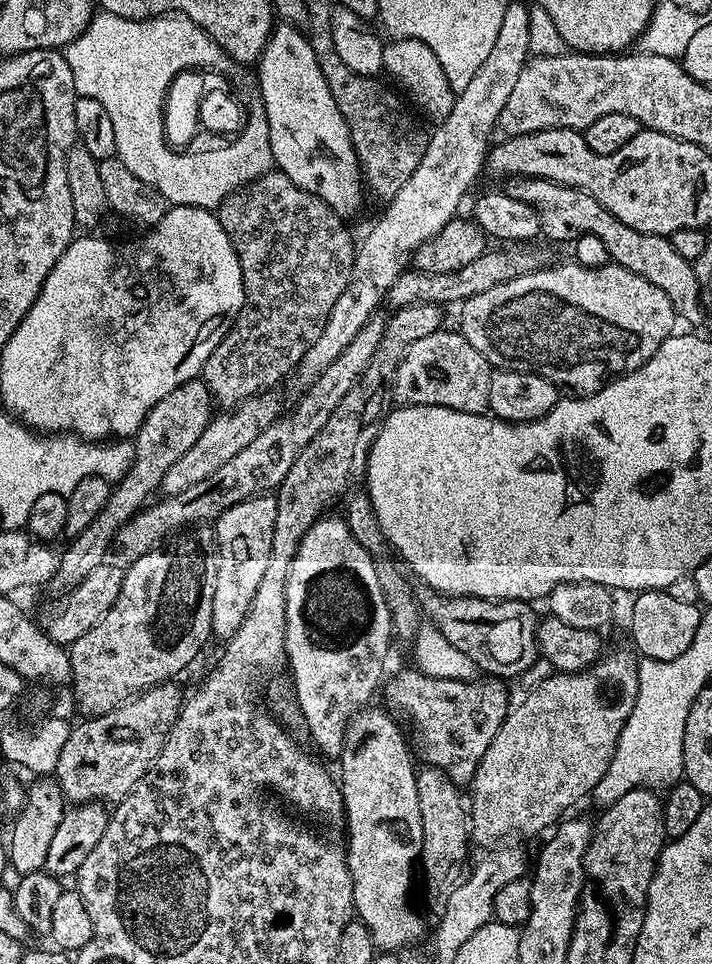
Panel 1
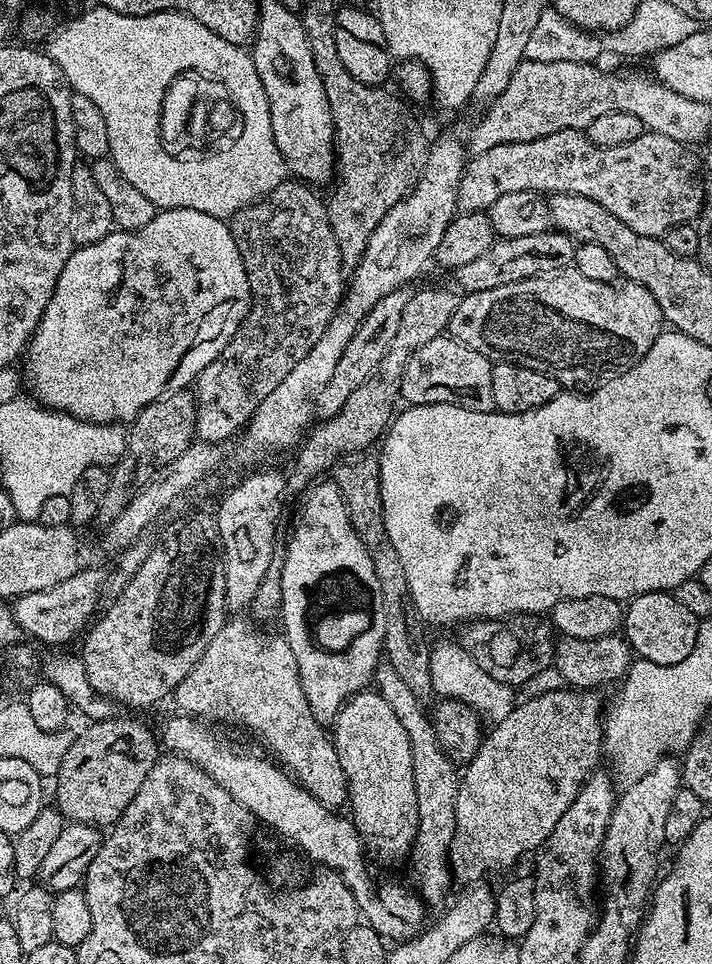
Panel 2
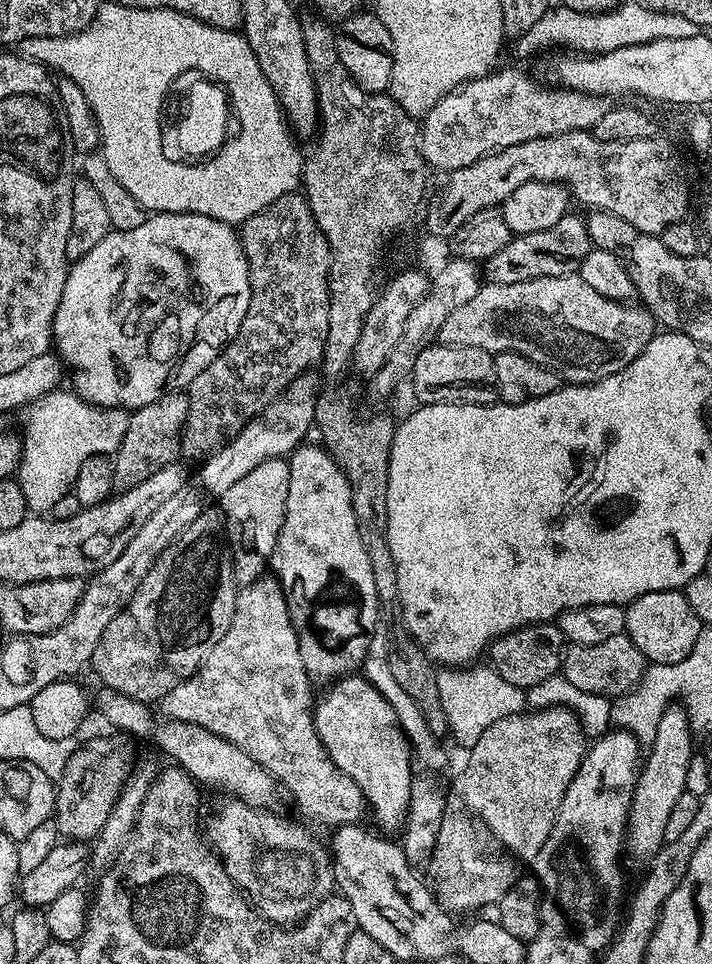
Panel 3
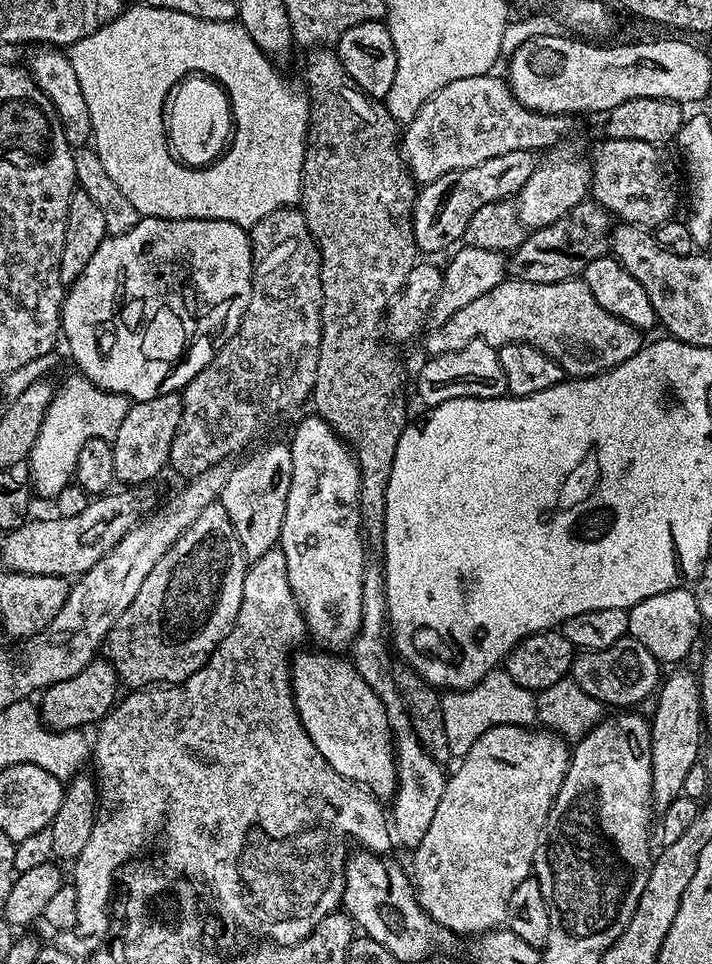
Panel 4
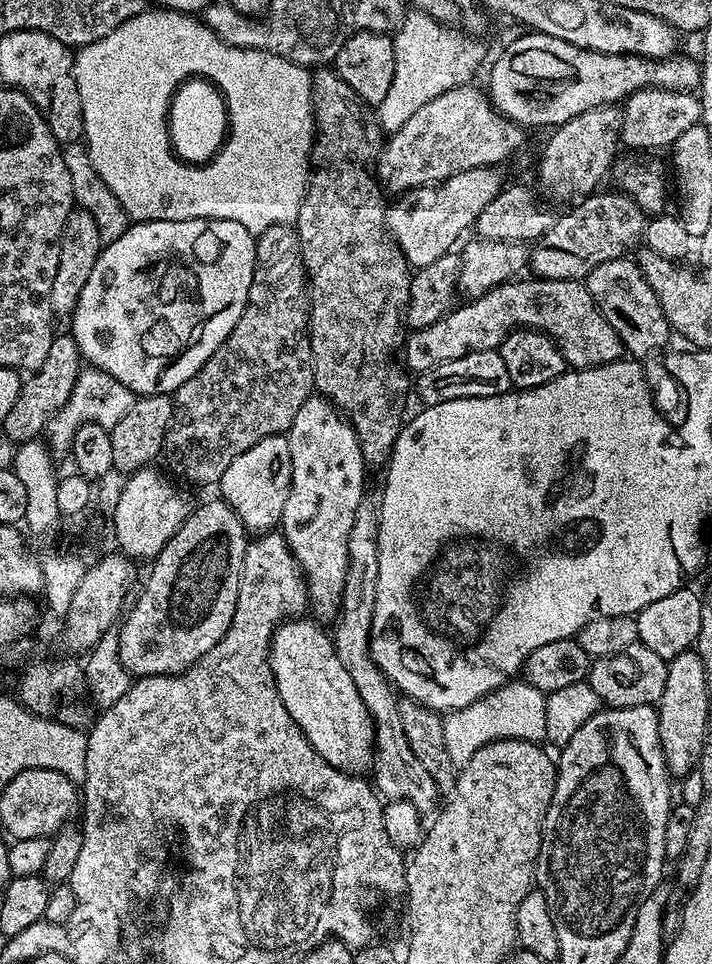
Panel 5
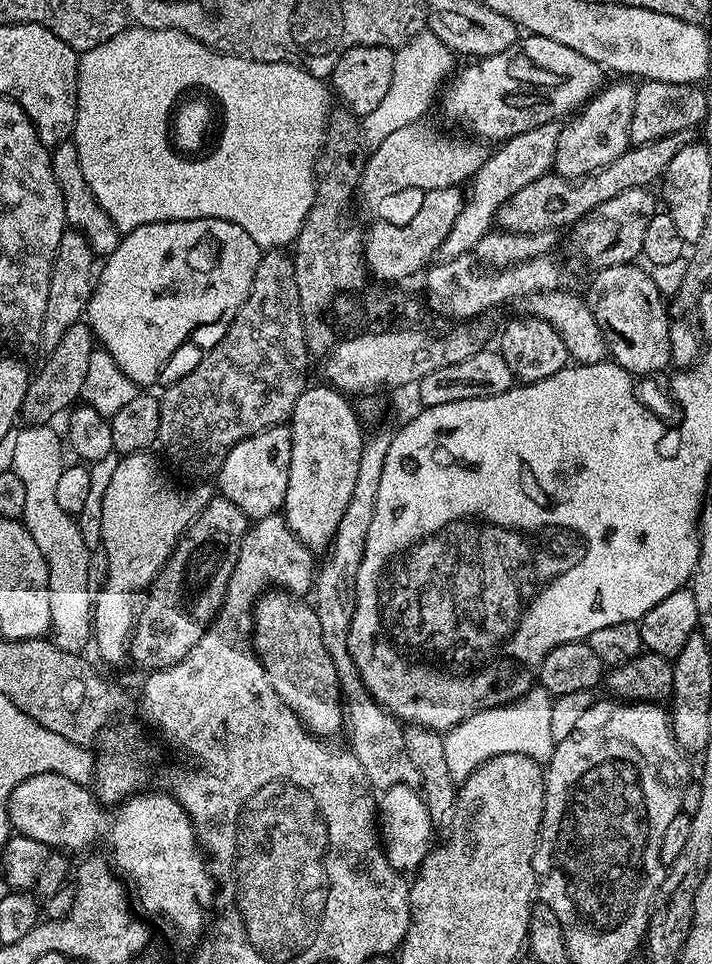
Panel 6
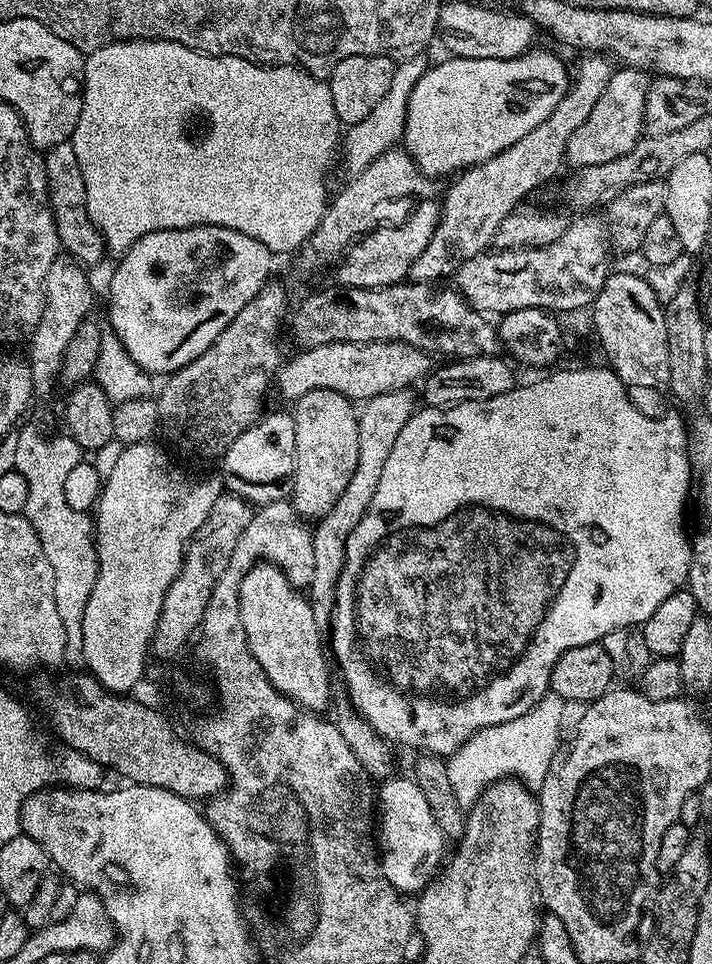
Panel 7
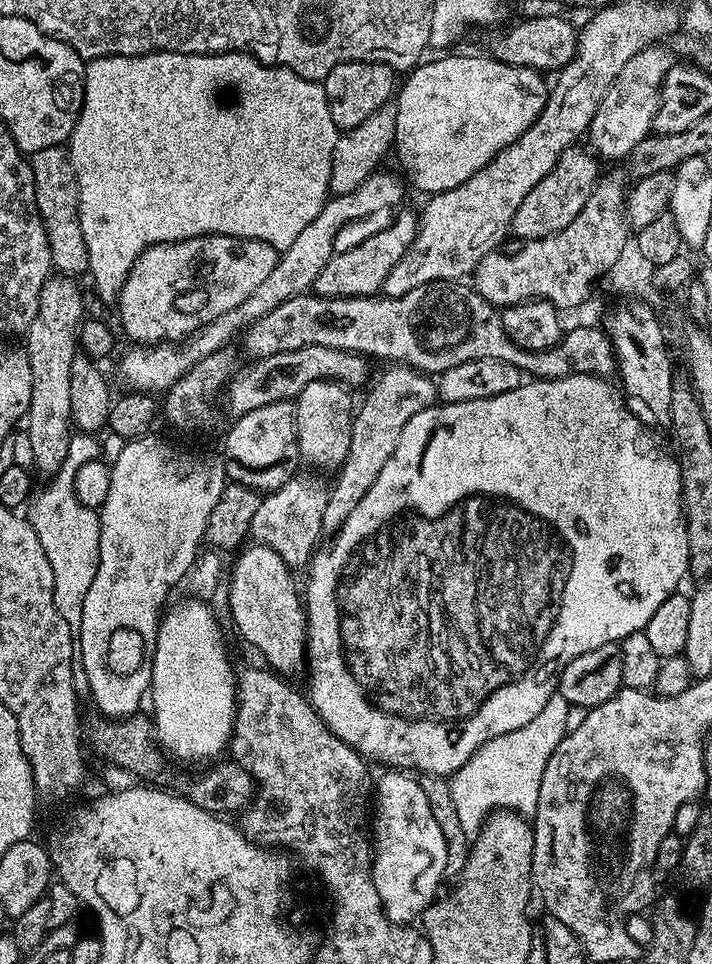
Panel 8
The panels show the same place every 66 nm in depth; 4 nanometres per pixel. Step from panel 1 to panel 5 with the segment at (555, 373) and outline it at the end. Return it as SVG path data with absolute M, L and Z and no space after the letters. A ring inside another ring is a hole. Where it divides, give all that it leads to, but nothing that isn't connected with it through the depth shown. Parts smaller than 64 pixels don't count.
M516 278L466 304L453 307L438 322L415 329L412 337L402 344L403 363L407 371L419 374L442 362L454 362L470 350L499 349L500 344L515 328L535 328L544 332L562 350L562 358L569 369L597 368L621 359L625 355L624 344L614 334L614 326L602 318L590 298L587 287L578 280L542 280Z

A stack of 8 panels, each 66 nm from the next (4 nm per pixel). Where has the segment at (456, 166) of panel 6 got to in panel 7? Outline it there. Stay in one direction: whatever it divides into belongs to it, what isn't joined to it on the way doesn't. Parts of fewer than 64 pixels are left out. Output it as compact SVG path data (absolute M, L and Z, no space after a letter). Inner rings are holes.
M400 146L386 150L386 154L374 158L374 162L370 162L370 166L362 170L362 174L351 177L347 182L349 184L337 196L335 193L331 197L319 226L299 253L300 268L304 272L322 267L327 260L335 261L349 247L350 242L355 241L369 227L368 219L375 214L379 204L384 204L387 200L404 200L412 195L416 195L416 198L432 198L437 195L437 181L431 176L425 176L412 161L411 154Z

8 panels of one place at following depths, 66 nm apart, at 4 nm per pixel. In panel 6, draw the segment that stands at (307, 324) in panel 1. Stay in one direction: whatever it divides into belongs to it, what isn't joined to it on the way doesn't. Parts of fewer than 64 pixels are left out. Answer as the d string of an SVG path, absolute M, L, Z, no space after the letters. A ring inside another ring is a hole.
M268 250L260 257L260 265L254 274L254 282L250 286L250 294L246 298L244 305L238 310L238 314L234 318L234 322L226 330L226 334L204 355L202 362L198 362L198 366L194 366L194 370L190 370L190 374L173 379L172 384L165 390L164 396L159 397L160 402L160 425L158 426L158 444L164 447L164 452L185 472L188 476L200 476L196 478L208 478L204 476L215 477L220 471L224 455L234 446L238 446L238 442L242 442L246 438L250 438L254 434L258 434L267 428L275 428L283 425L289 419L294 410L294 406L298 402L298 398L304 393L308 380L308 360L310 361L310 353L308 343L304 337L304 314L300 310L300 291L296 285L296 266L291 259L284 257L285 253L280 250Z

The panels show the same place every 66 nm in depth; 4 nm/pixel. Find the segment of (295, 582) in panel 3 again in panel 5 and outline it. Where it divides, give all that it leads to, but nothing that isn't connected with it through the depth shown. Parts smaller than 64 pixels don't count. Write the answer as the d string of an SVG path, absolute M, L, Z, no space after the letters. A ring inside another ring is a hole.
M319 394L302 402L302 410L294 414L294 422L286 435L292 459L292 481L279 527L306 577L311 611L316 611L317 617L332 618L337 615L348 573L348 543L354 514L366 499L364 455L356 431Z

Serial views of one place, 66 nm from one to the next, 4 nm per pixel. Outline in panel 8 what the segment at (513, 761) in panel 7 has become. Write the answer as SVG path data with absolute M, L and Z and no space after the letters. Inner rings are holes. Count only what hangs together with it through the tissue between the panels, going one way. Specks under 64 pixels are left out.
M554 695L533 720L526 722L526 726L490 738L490 742L482 745L457 772L452 773L450 783L454 806L458 809L462 830L466 830L469 838L475 838L484 821L497 810L535 813L538 790L542 790L542 774L546 774L550 754L558 750L558 742L562 742L564 736L582 726L587 713L588 708L568 705L566 698Z

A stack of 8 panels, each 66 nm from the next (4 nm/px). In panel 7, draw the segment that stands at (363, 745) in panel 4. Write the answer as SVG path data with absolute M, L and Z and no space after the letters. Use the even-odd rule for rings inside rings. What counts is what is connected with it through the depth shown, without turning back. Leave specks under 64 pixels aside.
M263 562L255 564L242 578L240 587L240 617L246 630L246 642L250 654L262 666L266 678L284 696L289 696L301 708L309 710L324 710L328 704L328 664L320 653L320 636L322 629L314 618L309 597L301 589L295 588L286 578L281 568Z

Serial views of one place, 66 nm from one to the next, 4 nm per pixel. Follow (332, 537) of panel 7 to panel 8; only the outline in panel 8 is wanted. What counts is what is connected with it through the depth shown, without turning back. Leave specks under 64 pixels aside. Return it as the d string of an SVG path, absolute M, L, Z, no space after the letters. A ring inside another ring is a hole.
M407 366L385 368L388 369L381 374L380 381L367 389L368 397L361 404L359 401L352 417L350 450L346 454L344 465L335 473L336 481L328 488L326 510L322 514L325 533L335 534L346 522L346 518L350 518L354 506L358 506L358 502L366 498L370 486L374 486L374 478L378 478L378 474L382 474L382 466L390 462L390 454L394 454L394 446L398 446L402 426L406 426L406 422L410 422L414 414L437 403L436 380L431 375Z

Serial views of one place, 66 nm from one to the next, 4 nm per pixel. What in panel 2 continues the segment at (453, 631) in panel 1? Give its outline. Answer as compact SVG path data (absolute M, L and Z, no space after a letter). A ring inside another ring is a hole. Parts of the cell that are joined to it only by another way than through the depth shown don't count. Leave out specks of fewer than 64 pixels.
M543 615L505 616L503 620L473 620L459 629L458 643L494 678L503 684L523 686L541 670L553 667L557 633Z

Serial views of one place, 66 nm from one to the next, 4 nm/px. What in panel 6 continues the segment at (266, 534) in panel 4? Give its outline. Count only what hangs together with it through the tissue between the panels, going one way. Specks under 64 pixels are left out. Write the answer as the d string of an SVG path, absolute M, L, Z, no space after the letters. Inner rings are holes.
M288 426L267 428L234 446L224 455L218 473L219 495L226 497L249 521L275 516L284 507L286 482L292 449L292 430Z

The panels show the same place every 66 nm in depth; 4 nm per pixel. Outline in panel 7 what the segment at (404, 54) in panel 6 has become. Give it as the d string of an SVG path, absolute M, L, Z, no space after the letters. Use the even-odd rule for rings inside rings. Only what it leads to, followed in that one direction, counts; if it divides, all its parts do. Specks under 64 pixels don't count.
M423 55L401 59L394 70L390 90L386 90L382 102L378 102L378 106L374 106L374 110L370 110L370 114L366 114L366 118L362 118L362 122L351 125L343 133L342 156L344 152L344 168L348 171L349 177L362 174L362 170L366 170L366 166L370 166L370 162L374 162L374 158L386 154L386 150L397 147L403 141L404 123L406 122L406 110L410 102L410 94L418 82L418 78L422 78L426 67L424 59Z

